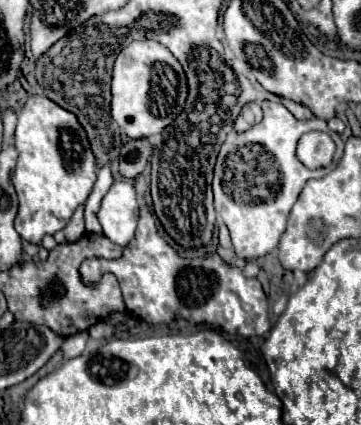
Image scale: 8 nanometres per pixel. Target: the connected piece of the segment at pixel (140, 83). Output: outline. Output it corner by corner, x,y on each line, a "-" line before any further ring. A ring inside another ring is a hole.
132,41
118,53
112,73
112,119
130,139
162,133
184,109
186,95
186,73
162,43

